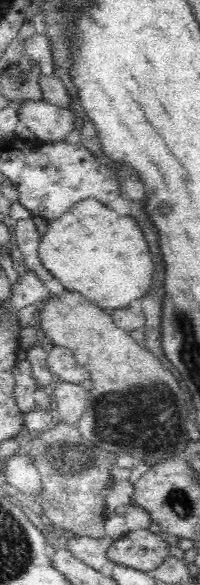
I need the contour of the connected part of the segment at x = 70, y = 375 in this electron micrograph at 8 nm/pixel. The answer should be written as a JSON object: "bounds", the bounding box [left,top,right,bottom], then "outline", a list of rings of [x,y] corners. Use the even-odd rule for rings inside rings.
{"bounds":[47,346,90,383],"outline":[[[54,346],[48,352],[47,364],[57,381],[82,383],[90,378],[90,372],[76,360],[71,349]]]}

